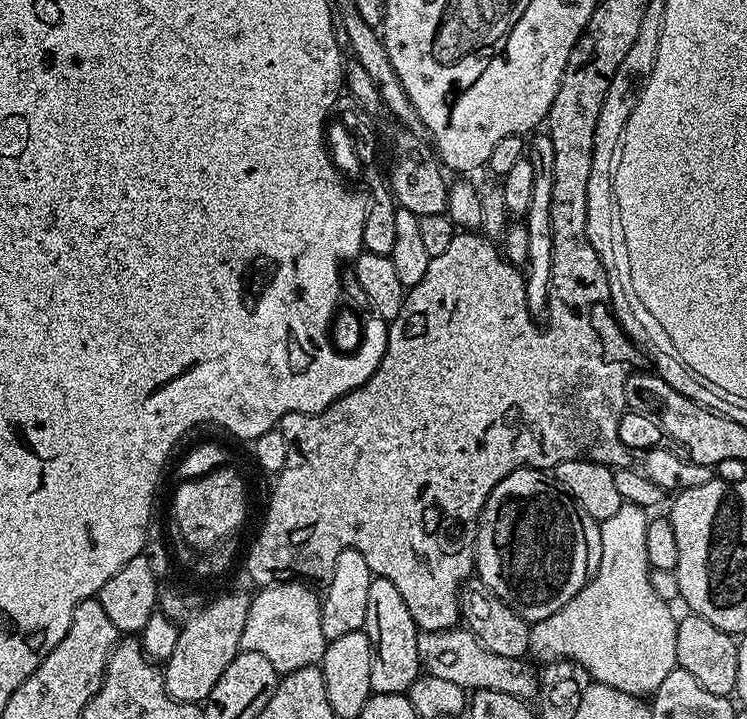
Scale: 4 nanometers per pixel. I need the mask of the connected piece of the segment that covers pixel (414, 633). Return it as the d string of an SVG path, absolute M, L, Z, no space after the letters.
M373 576L366 597L366 618L364 633L372 643L372 665L370 666L370 686L373 693L404 694L414 681L422 675L422 657L418 650L420 632L414 618L410 618L410 609L394 582L381 576Z

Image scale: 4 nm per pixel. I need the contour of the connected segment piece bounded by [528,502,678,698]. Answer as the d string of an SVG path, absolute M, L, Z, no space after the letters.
M632 503L623 504L611 518L599 521L602 538L602 562L592 581L562 610L550 618L535 621L530 628L528 650L533 661L572 660L582 665L598 684L613 684L631 696L647 697L678 667L676 662L677 617L672 617L670 604L654 592L646 558L646 526L649 513Z

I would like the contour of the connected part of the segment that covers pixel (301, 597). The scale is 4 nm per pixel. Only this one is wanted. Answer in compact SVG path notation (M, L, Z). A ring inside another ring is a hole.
M281 582L261 587L257 591L260 593L252 596L248 607L240 651L262 654L277 674L287 674L323 661L326 641L320 621L322 600L308 588L311 587L304 582Z

